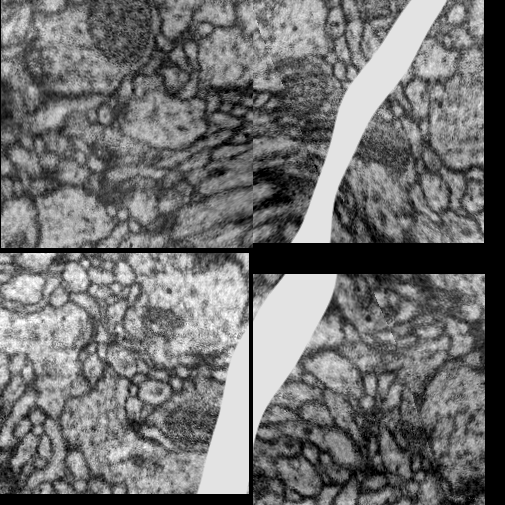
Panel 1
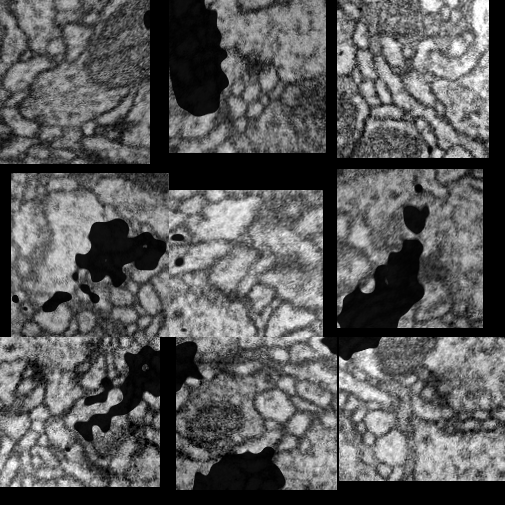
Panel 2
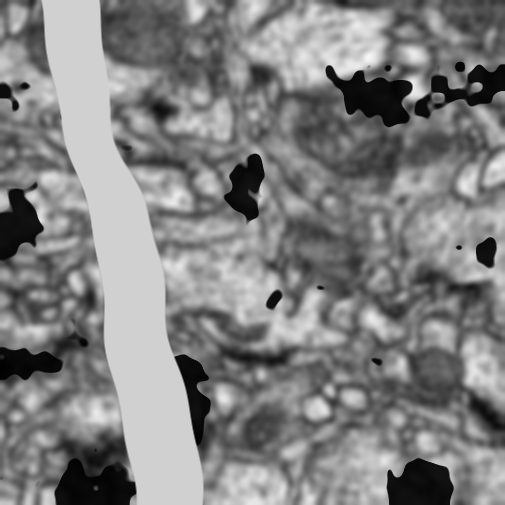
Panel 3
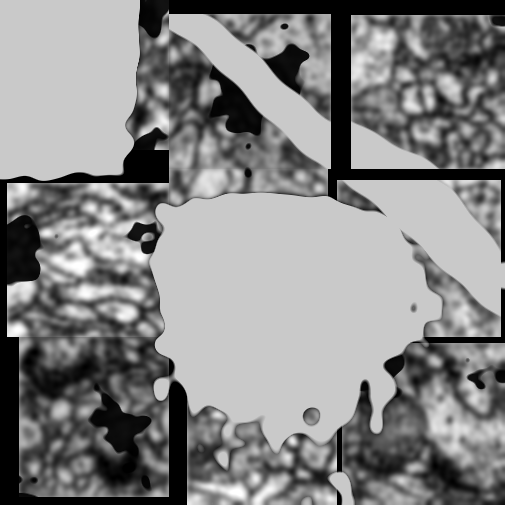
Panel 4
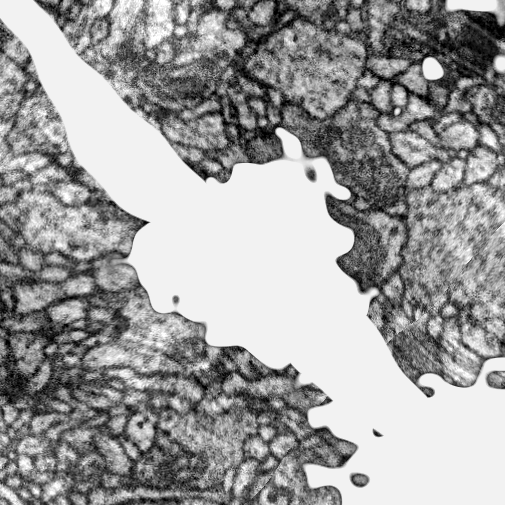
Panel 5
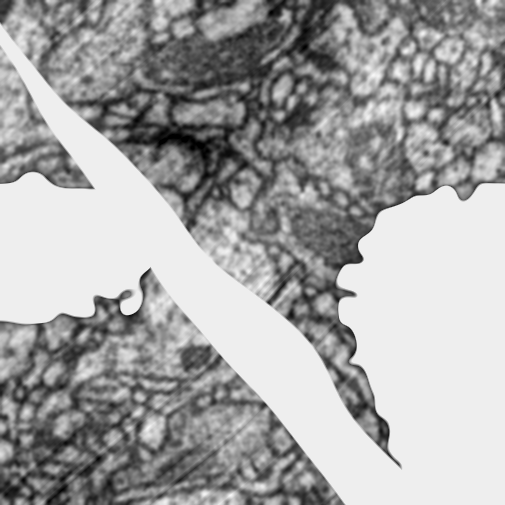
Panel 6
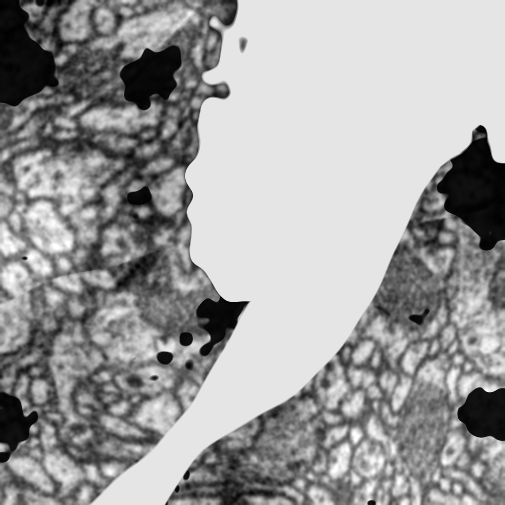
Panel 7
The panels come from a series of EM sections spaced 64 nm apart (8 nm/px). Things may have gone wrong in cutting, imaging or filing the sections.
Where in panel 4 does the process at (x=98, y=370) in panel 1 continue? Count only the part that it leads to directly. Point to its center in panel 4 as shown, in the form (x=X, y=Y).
(x=83, y=411)

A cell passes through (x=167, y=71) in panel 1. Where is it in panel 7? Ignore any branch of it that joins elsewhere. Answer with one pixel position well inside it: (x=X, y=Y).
(x=104, y=19)

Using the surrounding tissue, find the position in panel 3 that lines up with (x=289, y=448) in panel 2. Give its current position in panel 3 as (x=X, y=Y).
(x=325, y=452)

